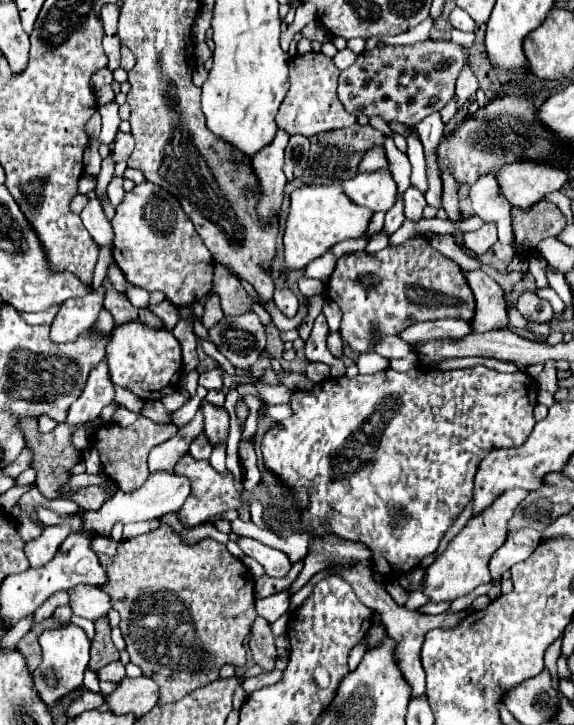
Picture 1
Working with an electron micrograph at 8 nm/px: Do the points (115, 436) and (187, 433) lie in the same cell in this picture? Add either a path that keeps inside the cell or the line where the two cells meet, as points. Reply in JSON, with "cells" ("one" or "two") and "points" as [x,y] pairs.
{"cells":"two","points":[[151,472],[148,464],[149,453],[153,450],[153,447],[174,437],[178,429]]}

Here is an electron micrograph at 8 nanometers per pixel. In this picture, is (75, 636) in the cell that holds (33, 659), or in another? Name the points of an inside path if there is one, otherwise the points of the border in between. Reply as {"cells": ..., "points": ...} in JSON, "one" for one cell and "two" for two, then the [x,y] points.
{"cells":"two","points":[[32,672],[39,667],[42,661],[39,637],[45,631],[66,626],[66,622],[61,622],[53,615]]}

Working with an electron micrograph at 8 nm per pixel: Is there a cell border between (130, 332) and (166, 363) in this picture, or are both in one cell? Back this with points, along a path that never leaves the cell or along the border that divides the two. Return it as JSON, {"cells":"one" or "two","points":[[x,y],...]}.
{"cells":"one","points":[[160,361]]}

